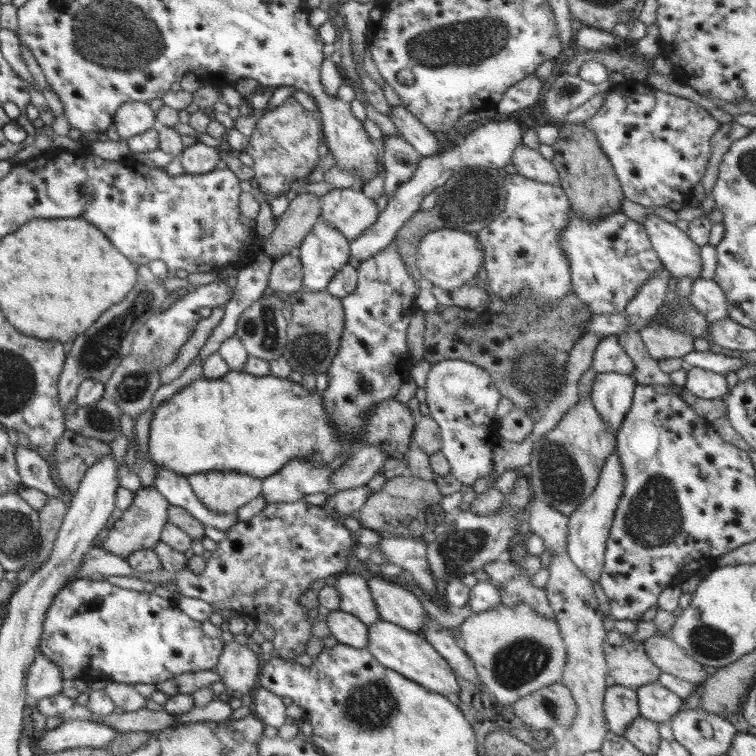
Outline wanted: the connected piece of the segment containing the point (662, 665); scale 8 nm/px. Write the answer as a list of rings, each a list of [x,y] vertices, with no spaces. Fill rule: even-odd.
[[[655,633],[644,641],[641,640],[646,654],[654,662],[661,672],[667,672],[672,676],[703,684],[711,672],[706,672],[703,666],[685,653],[670,637]]]

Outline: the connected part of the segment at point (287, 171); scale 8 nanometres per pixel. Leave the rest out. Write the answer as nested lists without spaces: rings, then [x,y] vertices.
[[[294,97],[284,100],[276,109],[260,117],[249,138],[245,152],[252,156],[259,189],[272,194],[286,194],[291,182],[305,180],[319,162],[320,126],[312,111],[304,109]]]

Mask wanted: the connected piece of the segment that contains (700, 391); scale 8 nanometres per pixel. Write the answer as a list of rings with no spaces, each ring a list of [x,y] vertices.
[[[687,366],[687,377],[684,388],[694,396],[712,400],[721,398],[729,392],[726,376],[723,374],[704,370],[698,366]]]

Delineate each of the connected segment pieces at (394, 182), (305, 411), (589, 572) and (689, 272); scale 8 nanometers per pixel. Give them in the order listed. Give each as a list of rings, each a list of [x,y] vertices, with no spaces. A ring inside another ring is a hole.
[[[389,136],[383,140],[381,163],[385,170],[383,185],[388,199],[399,184],[412,178],[421,157],[401,136]]]
[[[248,355],[242,371],[229,370],[228,374],[216,379],[199,378],[180,388],[177,393],[172,395],[169,400],[161,403],[154,411],[149,433],[149,452],[152,455],[151,460],[155,465],[160,466],[160,468],[166,468],[166,470],[170,472],[176,472],[176,474],[184,476],[207,471],[234,471],[262,480],[279,472],[283,467],[286,467],[286,464],[295,458],[307,458],[314,463],[330,465],[332,461],[335,461],[345,452],[345,446],[341,443],[341,440],[337,437],[335,428],[331,425],[331,418],[325,411],[321,392],[317,390],[309,391],[306,387],[303,387],[302,383],[297,383],[289,379],[281,379],[270,374],[270,365],[267,360]]]
[[[616,452],[612,453],[604,464],[599,482],[592,495],[584,500],[567,517],[568,540],[567,552],[572,562],[594,583],[598,583],[603,569],[606,542],[613,523],[614,512],[624,493],[624,476],[620,468],[620,459]]]
[[[644,207],[644,210],[645,220],[641,224],[666,270],[678,279],[688,277],[694,281],[701,278],[701,246],[674,223],[654,215],[651,208]]]

